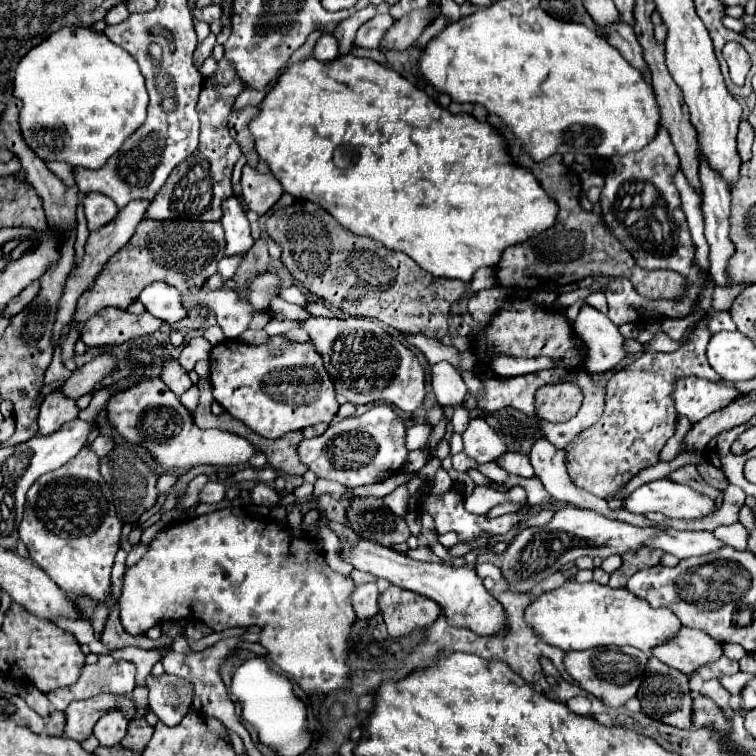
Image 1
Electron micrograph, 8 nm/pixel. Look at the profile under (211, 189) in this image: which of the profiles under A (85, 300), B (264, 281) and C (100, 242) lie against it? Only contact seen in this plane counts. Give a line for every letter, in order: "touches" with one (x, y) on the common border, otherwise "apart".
A: touches (182, 219)
B: apart
C: touches (147, 208)

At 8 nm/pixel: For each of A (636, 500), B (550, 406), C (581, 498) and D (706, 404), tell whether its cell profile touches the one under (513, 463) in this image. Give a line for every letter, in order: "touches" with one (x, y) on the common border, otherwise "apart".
A: apart
B: apart
C: touches (531, 465)
D: apart

